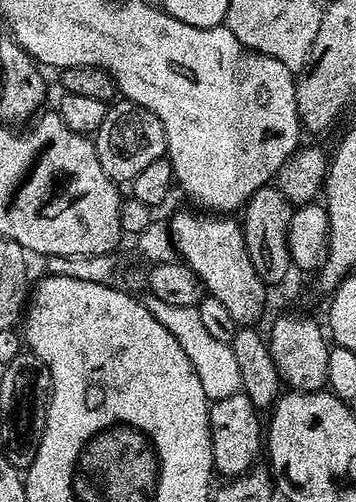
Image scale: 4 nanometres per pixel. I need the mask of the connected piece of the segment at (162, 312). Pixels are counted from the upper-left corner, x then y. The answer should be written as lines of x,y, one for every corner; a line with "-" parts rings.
149,298
146,306
170,333
182,345
182,353
190,357
190,365
194,365
194,373
198,373
198,381
202,381
202,390
206,392
206,397
210,401
230,397
238,393
242,385
242,373
238,373
238,360
234,357
234,349
231,343
226,341
214,341
202,322
199,307
179,307
178,305
166,305
166,301
158,301

